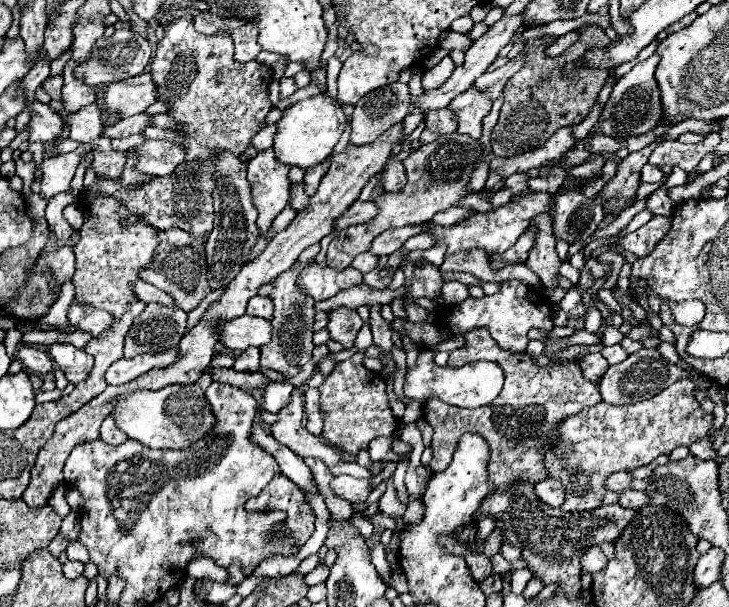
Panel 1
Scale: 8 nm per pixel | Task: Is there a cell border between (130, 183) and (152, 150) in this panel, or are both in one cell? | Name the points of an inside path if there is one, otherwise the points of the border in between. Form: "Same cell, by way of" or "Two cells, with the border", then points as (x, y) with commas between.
Two cells, with the border (133, 150), (134, 152), (137, 152), (139, 156), (138, 168), (140, 170), (143, 170), (145, 173), (151, 174), (154, 177)

